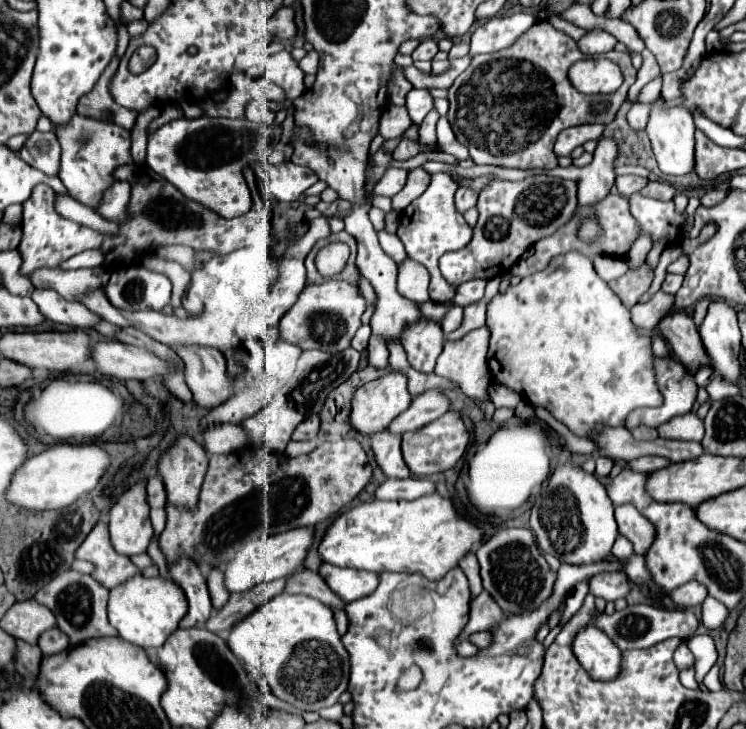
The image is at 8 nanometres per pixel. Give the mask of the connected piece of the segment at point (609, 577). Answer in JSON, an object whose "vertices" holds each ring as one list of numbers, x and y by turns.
{"vertices":[[600,573,588,581,588,589,594,597,616,601,620,597,626,597,626,593,630,591,630,583,624,573]]}

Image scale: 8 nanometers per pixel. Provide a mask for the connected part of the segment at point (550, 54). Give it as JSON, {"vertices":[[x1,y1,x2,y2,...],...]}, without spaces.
{"vertices":[[536,21,534,27,518,39,518,43,490,55,472,57,470,67,458,75,450,87,450,127,456,139,468,147,470,159,476,165,554,169,558,165,558,157,552,147,558,133,572,125,612,123,626,99,628,87,636,79,636,69,632,67,628,53,612,50,606,53,606,57,616,61,622,69,624,83,618,91,606,97,610,111,590,115,590,103,594,99,576,91,568,79,572,63,586,59,586,55,582,55,572,37,556,31,548,21]]}

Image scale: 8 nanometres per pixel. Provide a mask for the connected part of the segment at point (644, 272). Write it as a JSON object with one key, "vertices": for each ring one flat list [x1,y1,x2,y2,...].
{"vertices":[[644,265,638,271,628,271,624,277,610,281,610,289,622,299,622,303,626,307,632,307,638,303,640,295,648,291,652,277,654,277,654,273]]}

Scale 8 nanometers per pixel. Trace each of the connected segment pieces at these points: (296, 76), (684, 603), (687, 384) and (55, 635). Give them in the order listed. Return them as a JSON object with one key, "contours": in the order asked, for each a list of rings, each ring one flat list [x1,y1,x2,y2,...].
{"contours":[[[282,51,278,55,270,55,266,61,266,73,264,73,272,83,280,85,286,91,286,97,296,99,300,97,306,87,302,83,304,71,298,67,290,51]],[[690,581,690,583,674,589,670,593,670,597,678,607,694,607,694,605,702,605,702,601,708,597,708,591,706,591,706,587,702,587,702,583]],[[654,357,654,371,664,403,656,409,632,411,624,423,624,427,630,431,638,425,656,429,676,415,686,415,696,401,698,385,692,377,688,377,682,363,678,363,674,357]],[[52,627,50,631,44,631,38,639,38,647,42,649,44,655,54,655,58,651,68,649,68,639,66,635,62,635,62,631,58,631,58,627]]]}

